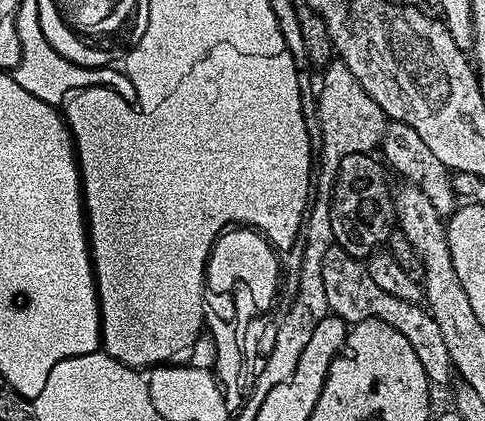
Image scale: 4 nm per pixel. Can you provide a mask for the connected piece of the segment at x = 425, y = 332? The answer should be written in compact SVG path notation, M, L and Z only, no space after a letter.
M332 246L324 254L322 273L324 274L324 298L328 298L328 308L333 315L340 317L350 326L358 324L361 320L379 320L400 330L400 334L404 334L404 338L408 338L412 350L416 350L416 358L420 358L420 366L424 366L424 374L429 378L431 385L446 384L450 379L455 379L454 363L448 354L448 346L444 342L444 337L440 335L440 326L436 326L429 311L421 303L409 304L380 290L380 286L376 286L376 282L372 282L372 278L368 278L365 263L359 257L350 256L343 248L337 246Z

